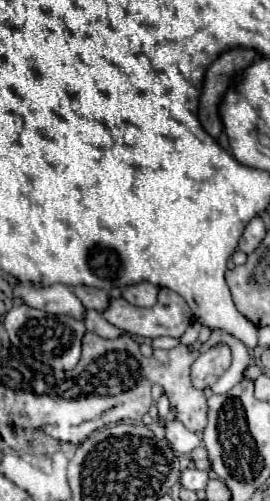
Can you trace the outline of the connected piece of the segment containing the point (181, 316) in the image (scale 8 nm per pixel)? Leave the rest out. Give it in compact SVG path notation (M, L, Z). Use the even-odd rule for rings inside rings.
M159 288L157 304L151 306L151 308L137 308L137 306L131 306L123 298L109 298L109 306L101 312L101 316L109 324L117 326L121 332L135 334L135 336L145 336L145 338L157 338L157 336L181 338L183 332L187 330L187 326L193 322L193 312L187 306L187 302L177 292L173 292L169 288Z

